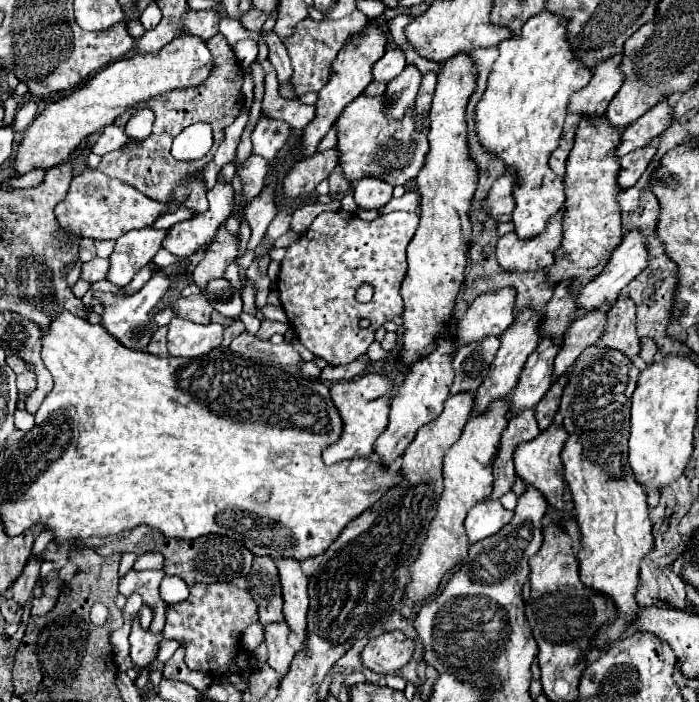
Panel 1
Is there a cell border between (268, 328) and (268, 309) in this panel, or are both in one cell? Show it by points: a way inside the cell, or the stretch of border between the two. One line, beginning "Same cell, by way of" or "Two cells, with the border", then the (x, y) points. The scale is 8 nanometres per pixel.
Two cells, with the border (265, 319), (272, 320), (273, 322), (282, 322), (283, 324), (288, 323)

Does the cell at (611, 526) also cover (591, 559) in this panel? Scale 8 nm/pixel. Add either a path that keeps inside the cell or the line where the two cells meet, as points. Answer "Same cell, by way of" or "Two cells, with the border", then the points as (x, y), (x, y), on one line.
Same cell, by way of (600, 554)

